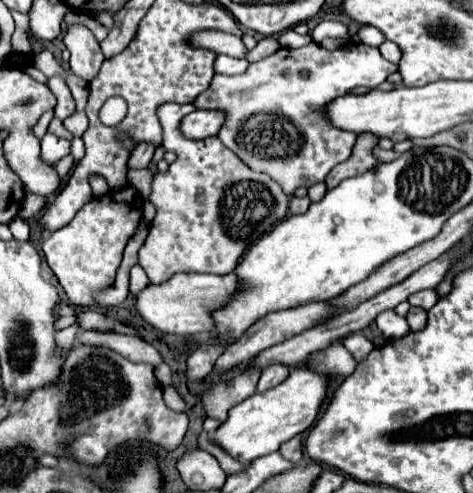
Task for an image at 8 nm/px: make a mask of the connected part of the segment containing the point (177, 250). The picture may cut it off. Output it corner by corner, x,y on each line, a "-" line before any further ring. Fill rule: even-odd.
163,103
157,111
163,127
161,145
173,151
177,159
169,165
167,173
155,175
149,195
149,201
157,207
157,215
139,251
139,265
151,283
163,283
171,275
187,271
213,275
233,273
243,251
289,213
291,195
275,179
251,171
217,137
191,141
177,131
177,115
191,111
195,111
193,105
179,103

